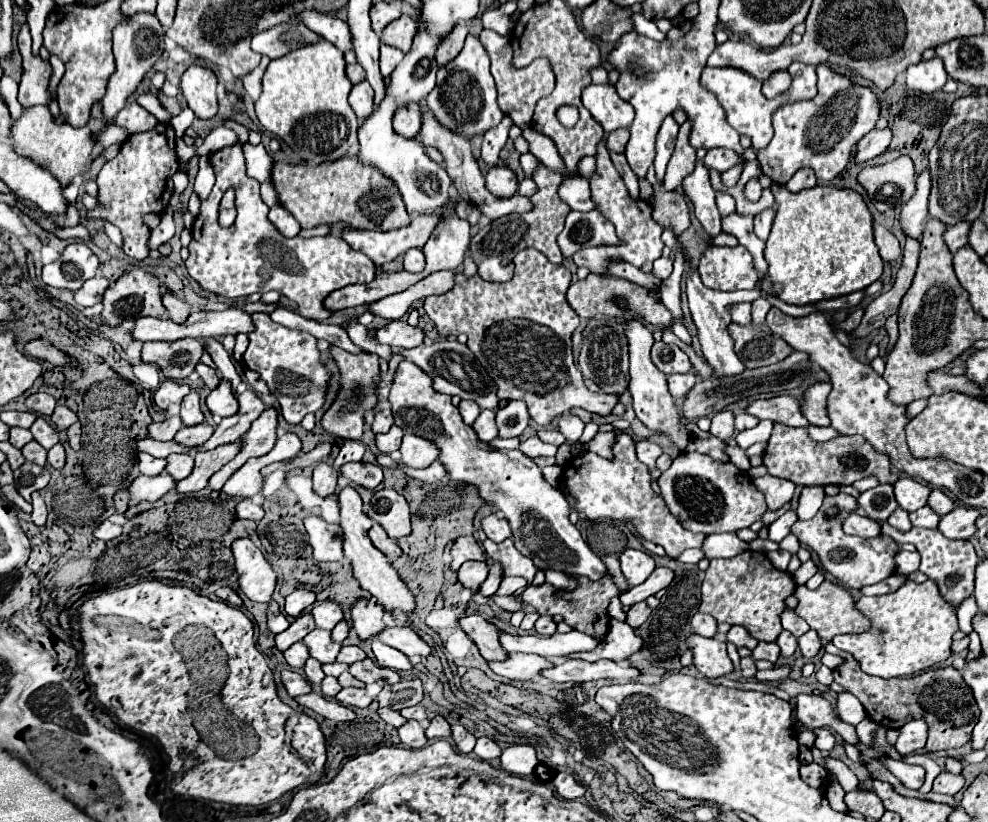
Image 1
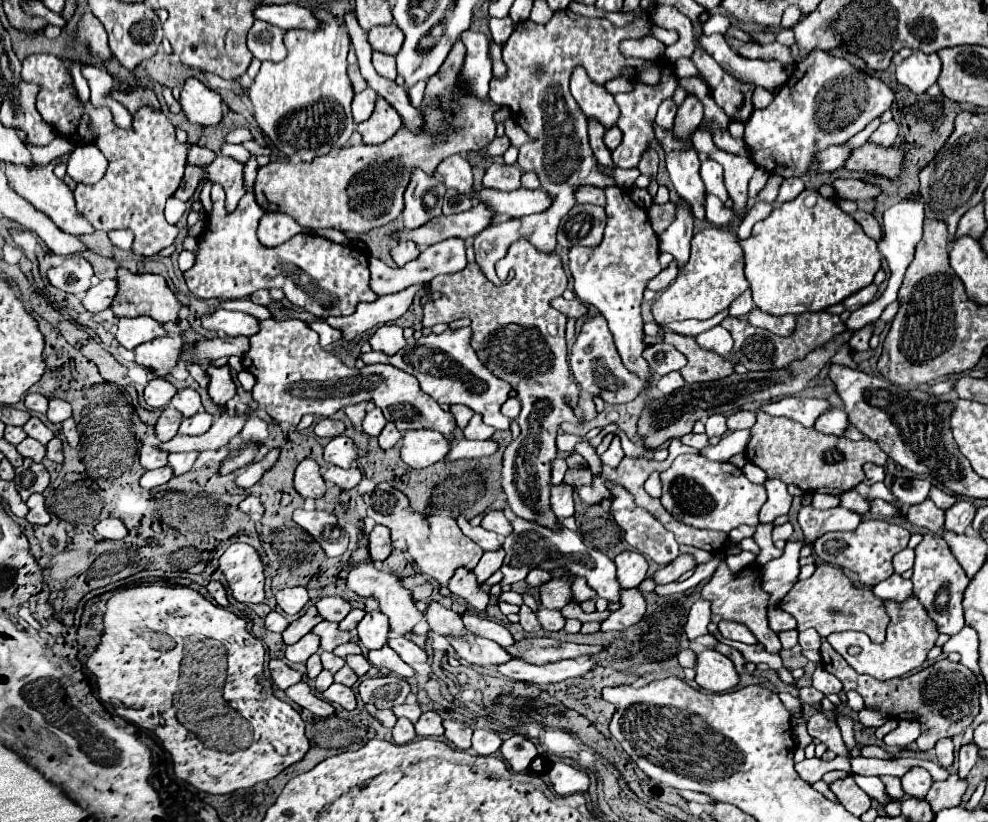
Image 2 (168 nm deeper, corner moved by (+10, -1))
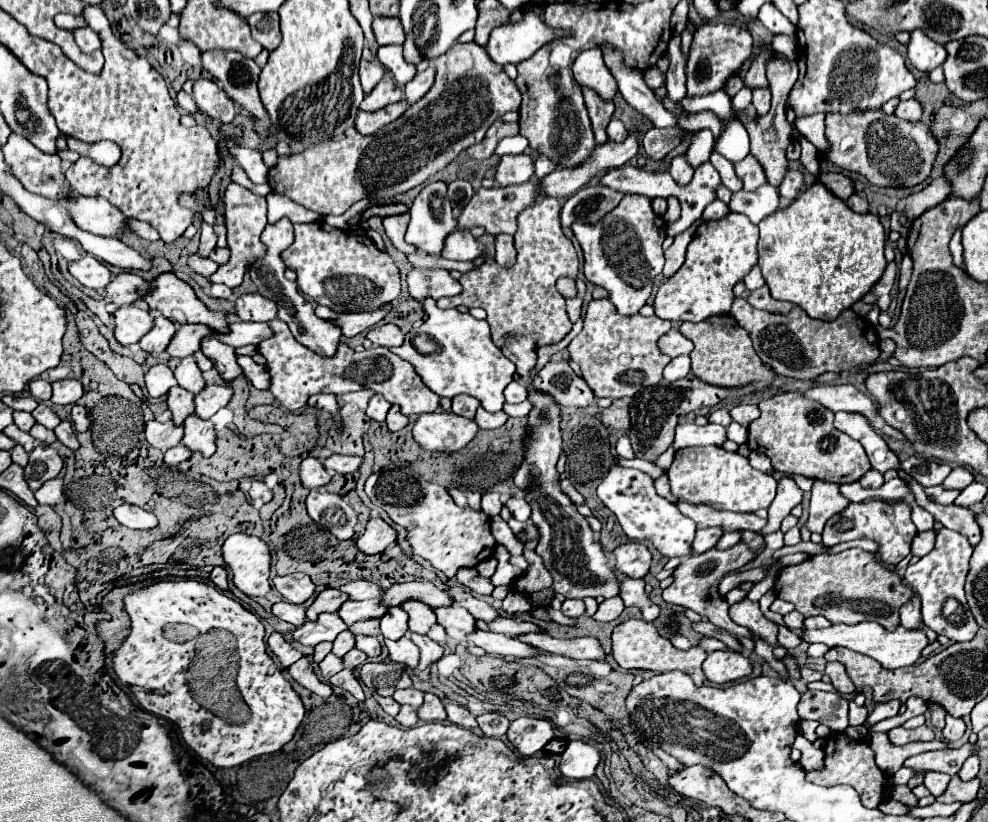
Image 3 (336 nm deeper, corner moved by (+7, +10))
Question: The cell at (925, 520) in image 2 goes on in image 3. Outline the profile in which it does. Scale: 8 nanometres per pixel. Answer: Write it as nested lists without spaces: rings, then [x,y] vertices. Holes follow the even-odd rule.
[[[933,486],[933,488],[925,488],[925,494],[929,496],[929,500],[937,502],[937,504],[953,504],[955,498],[959,496],[957,490],[945,490],[943,486]]]

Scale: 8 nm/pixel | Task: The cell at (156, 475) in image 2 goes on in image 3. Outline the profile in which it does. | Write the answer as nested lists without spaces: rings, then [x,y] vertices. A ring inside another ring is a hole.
[[[177,444],[175,448],[171,448],[171,450],[165,452],[165,456],[163,456],[163,464],[165,464],[165,466],[177,466],[179,462],[187,460],[189,456],[191,456],[191,452],[189,452],[183,444]]]

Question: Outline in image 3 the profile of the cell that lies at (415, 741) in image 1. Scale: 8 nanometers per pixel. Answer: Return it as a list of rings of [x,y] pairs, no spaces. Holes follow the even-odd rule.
[[[401,706],[401,710],[399,710],[399,714],[395,716],[395,720],[397,720],[401,726],[405,726],[405,728],[411,728],[411,726],[415,726],[415,724],[419,722],[417,712],[415,712],[411,706]]]

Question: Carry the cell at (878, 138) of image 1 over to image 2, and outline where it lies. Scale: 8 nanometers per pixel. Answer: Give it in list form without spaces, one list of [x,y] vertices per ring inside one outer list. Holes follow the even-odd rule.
[[[892,119],[892,121],[888,121],[888,123],[882,123],[882,125],[874,131],[872,137],[870,137],[870,141],[880,143],[880,145],[892,145],[892,143],[896,141],[896,137],[898,137],[898,131],[900,131],[900,127],[898,127],[898,123]]]

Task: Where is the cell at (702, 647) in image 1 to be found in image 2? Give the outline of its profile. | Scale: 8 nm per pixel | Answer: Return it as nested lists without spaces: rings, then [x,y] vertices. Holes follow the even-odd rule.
[[[704,649],[702,653],[698,653],[696,683],[706,691],[720,693],[734,689],[740,683],[740,675],[736,673],[728,657],[724,657],[716,649]]]

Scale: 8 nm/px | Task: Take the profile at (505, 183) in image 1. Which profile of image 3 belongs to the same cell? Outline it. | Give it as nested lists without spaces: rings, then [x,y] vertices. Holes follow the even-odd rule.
[[[517,154],[517,156],[503,156],[495,182],[499,186],[511,186],[511,184],[523,184],[533,176],[533,160],[527,154]]]

